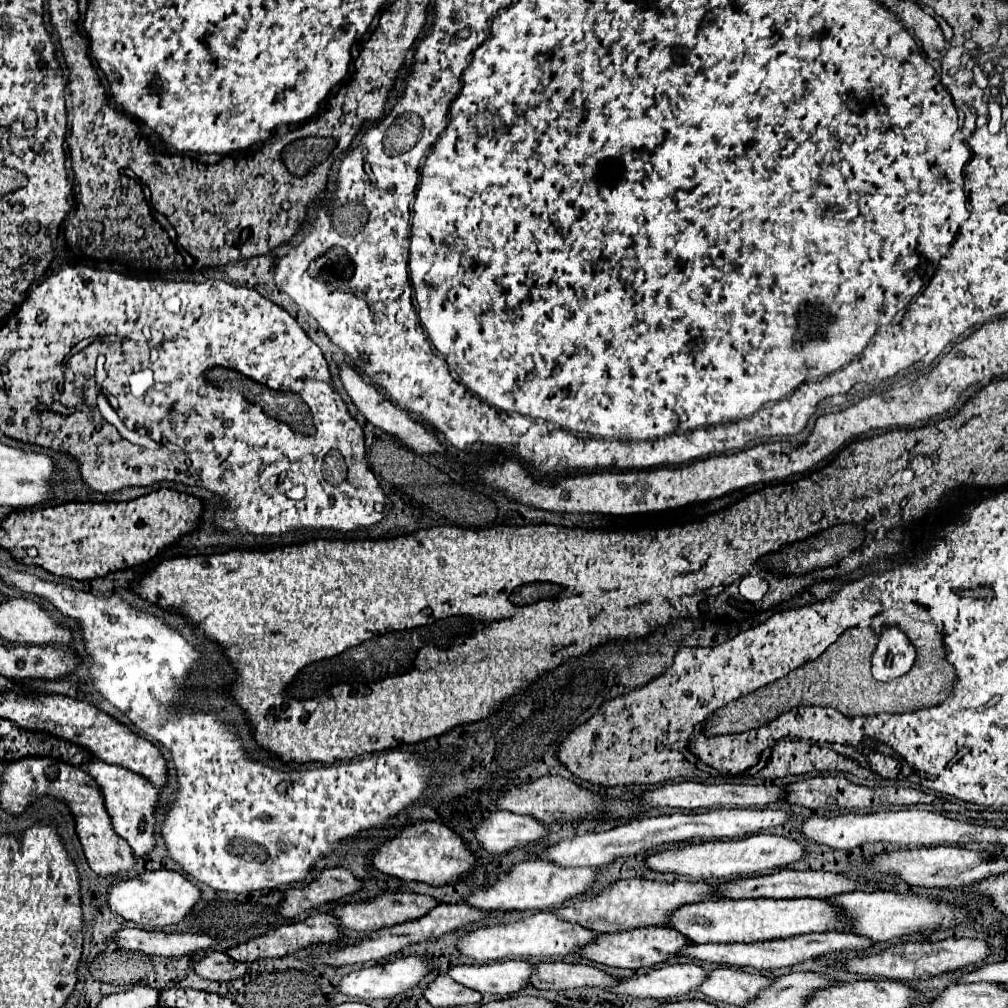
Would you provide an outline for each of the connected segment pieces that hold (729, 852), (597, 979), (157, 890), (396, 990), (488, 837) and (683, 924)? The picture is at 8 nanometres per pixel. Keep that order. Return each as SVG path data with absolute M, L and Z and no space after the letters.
M750 835L746 839L732 839L732 841L704 841L692 845L678 845L646 857L646 867L658 873L676 873L686 875L692 879L732 879L732 877L746 877L748 873L768 871L774 867L786 867L798 861L804 855L800 843L776 837L776 835Z
M536 963L528 985L536 989L566 991L576 987L598 987L610 989L616 983L614 977L606 975L602 969L592 965L572 965L572 963Z
M146 871L134 879L126 879L110 885L108 905L110 909L126 921L144 927L164 927L180 923L198 901L198 887L194 887L184 875L174 871Z
M410 955L394 963L352 971L338 981L336 989L342 995L358 999L392 999L416 987L428 971L430 965L424 957Z
M496 811L474 829L480 847L492 855L510 853L514 847L524 847L546 835L546 825L528 815L516 815L510 811Z
M712 899L678 907L664 927L676 929L692 943L756 943L786 939L802 933L842 929L844 919L836 907L822 899Z

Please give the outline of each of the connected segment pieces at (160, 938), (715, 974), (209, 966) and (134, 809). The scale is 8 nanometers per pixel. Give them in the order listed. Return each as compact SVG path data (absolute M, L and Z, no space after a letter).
M120 927L114 933L114 941L130 951L158 957L190 955L198 949L208 949L216 939L198 933L156 933L138 927Z
M718 967L710 971L710 975L702 981L702 987L698 987L698 991L714 1001L744 1007L768 983L772 983L772 979L768 977L730 967Z
M210 951L198 963L194 963L192 969L202 979L210 979L210 981L234 981L234 979L238 979L238 977L242 977L246 973L248 963L238 963L238 961L230 959L226 953Z
M90 759L90 763L86 763L86 767L82 767L82 769L100 787L104 807L112 819L112 827L114 827L116 835L126 839L126 843L130 845L130 849L136 857L144 857L146 853L150 853L154 847L154 821L156 821L154 807L158 801L158 789L150 781L146 781L142 775L136 775L118 765L102 763L100 759Z

